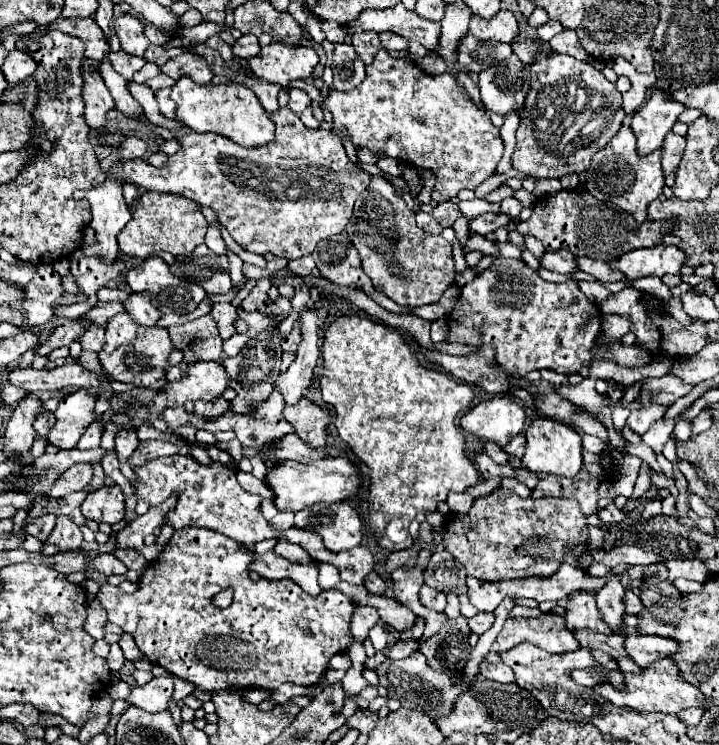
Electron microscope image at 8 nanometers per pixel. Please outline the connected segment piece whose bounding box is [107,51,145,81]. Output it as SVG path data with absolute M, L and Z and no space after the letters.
M111 51L107 57L109 57L113 69L115 69L123 79L127 79L127 81L131 81L131 77L145 65L145 59L143 59L143 57L133 57L133 55L125 53L125 51L117 51L117 53Z

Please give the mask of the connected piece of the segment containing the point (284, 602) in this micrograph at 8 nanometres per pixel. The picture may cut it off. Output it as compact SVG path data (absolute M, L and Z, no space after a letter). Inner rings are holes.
M177 529L157 559L149 561L143 569L135 593L125 593L119 587L103 583L99 585L95 599L105 607L111 623L133 635L137 647L151 663L159 663L171 675L181 677L199 689L209 693L221 689L245 691L249 687L277 689L281 683L309 687L327 671L329 659L351 645L349 621L355 605L335 589L313 597L291 579L253 581L249 577L253 559L255 553L251 549L237 541L229 541L229 537L221 537L221 533L213 533L211 529ZM227 587L233 589L233 603L227 609L219 609L213 605L213 597Z

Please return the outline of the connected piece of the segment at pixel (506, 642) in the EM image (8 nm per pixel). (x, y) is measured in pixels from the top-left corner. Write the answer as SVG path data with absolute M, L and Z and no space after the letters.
M543 613L537 619L531 619L531 617L507 619L495 643L491 645L491 653L487 653L485 659L489 663L499 663L501 659L497 657L497 653L511 649L513 645L519 645L523 641L529 641L545 649L547 653L567 653L567 651L579 649L577 639L565 627L565 621L553 613Z

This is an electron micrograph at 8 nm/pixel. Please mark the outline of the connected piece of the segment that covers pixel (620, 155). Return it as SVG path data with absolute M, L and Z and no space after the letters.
M621 127L619 133L601 151L597 151L597 155L593 155L585 185L593 197L615 203L617 207L633 215L637 223L641 223L647 219L647 205L661 195L661 189L665 185L661 171L661 149L653 151L653 155L639 157L633 131L629 127Z

